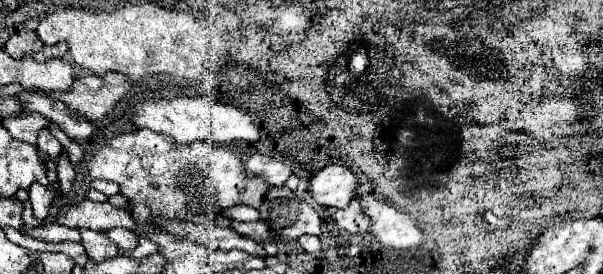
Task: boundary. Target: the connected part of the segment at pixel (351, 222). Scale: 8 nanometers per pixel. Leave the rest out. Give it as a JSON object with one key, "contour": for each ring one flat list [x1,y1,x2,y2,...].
{"contour":[[353,199,347,209,329,209,329,217,349,233,365,233,371,225,369,217,365,217,365,211,361,209,361,203,357,199]]}

